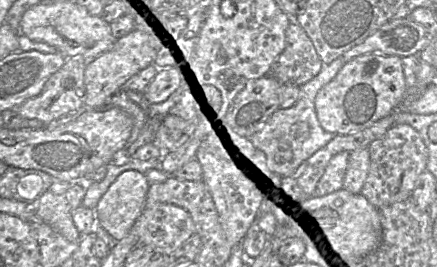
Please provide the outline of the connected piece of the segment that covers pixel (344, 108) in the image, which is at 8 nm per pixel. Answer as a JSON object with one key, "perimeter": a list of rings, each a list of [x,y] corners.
{"perimeter":[[[381,53],[364,54],[346,62],[316,95],[315,110],[321,127],[334,135],[352,134],[401,108],[407,92],[403,58]]]}

